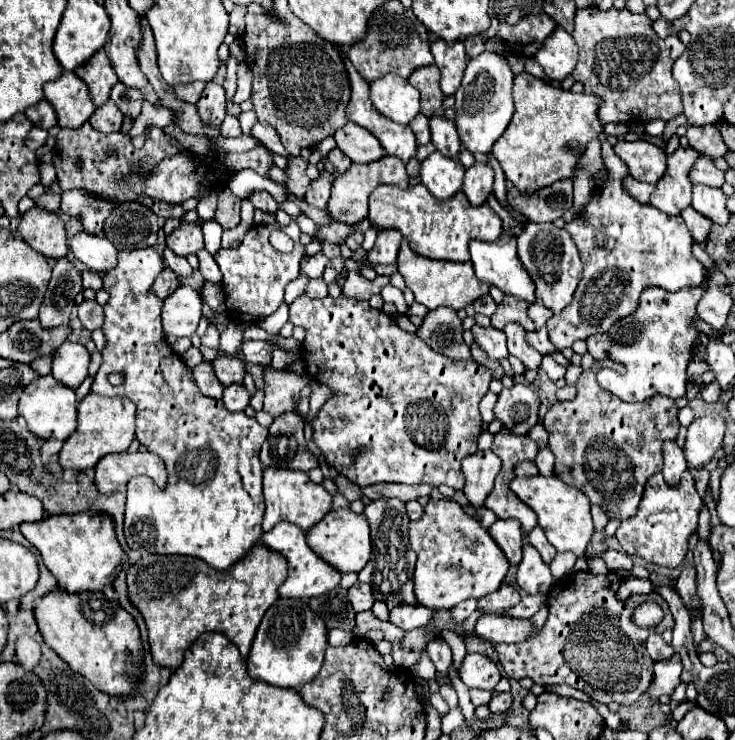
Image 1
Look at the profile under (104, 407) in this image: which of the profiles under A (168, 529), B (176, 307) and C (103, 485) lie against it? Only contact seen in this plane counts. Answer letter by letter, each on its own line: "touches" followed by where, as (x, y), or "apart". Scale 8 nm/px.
A: touches (121, 396)
B: apart
C: touches (108, 454)

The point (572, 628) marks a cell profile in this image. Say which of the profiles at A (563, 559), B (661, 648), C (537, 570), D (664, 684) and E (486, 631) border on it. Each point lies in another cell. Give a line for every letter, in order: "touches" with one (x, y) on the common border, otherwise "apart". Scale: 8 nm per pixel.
A: touches (563, 575)
B: touches (645, 645)
C: touches (549, 589)
D: touches (652, 675)
E: touches (514, 643)

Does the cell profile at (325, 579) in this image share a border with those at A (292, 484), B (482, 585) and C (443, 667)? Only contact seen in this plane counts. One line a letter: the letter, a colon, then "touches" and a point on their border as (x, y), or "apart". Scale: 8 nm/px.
A: touches (287, 522)
B: apart
C: apart

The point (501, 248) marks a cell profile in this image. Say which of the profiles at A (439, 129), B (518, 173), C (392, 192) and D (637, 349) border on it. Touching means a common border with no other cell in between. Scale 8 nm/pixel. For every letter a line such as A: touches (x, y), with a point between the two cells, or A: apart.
A: apart
B: apart
C: touches (481, 240)
D: apart

